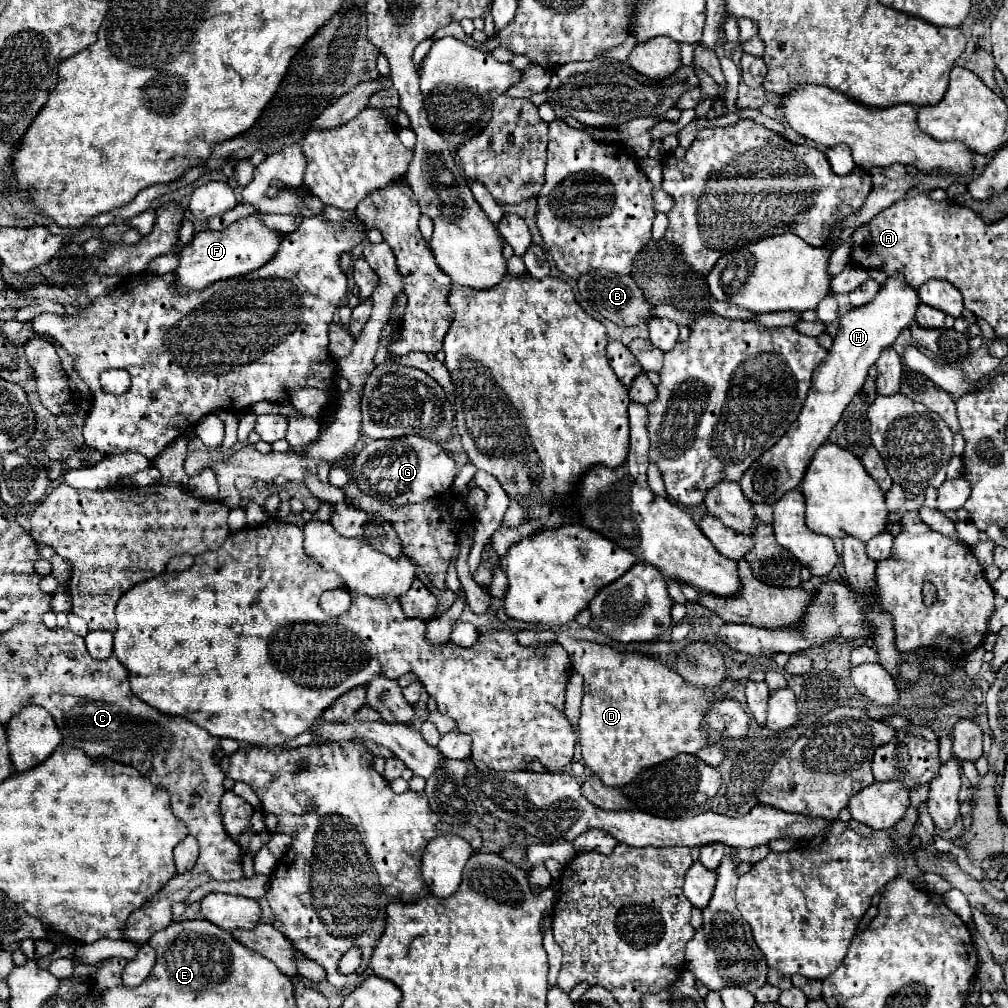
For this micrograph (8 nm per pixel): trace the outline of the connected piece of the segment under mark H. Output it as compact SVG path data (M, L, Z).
M896 273L886 279L874 301L870 301L868 305L852 307L842 315L834 343L826 359L812 375L812 385L798 419L788 427L788 431L774 447L770 447L756 463L752 463L752 467L748 467L748 471L740 479L740 487L750 501L774 503L776 499L780 499L780 495L800 485L804 467L808 467L812 455L816 453L816 447L820 447L820 443L828 439L846 405L862 389L868 377L868 369L876 363L880 353L896 341L902 329L912 325L918 305L918 291L904 279L902 273Z

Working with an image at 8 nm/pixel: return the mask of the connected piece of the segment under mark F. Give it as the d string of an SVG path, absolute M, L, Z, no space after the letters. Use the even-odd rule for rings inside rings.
M244 217L226 227L224 231L202 231L194 235L194 241L182 245L178 251L178 267L174 273L172 289L178 295L188 291L202 291L220 279L240 277L256 267L262 267L278 251L280 233L262 225L256 217Z

